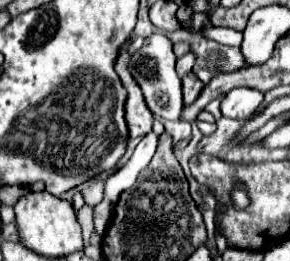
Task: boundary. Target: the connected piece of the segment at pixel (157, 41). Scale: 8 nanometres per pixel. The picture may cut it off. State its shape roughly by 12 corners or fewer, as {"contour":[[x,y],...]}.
{"contour":[[151,34],[129,72],[147,108],[165,120],[183,110],[173,42]]}

